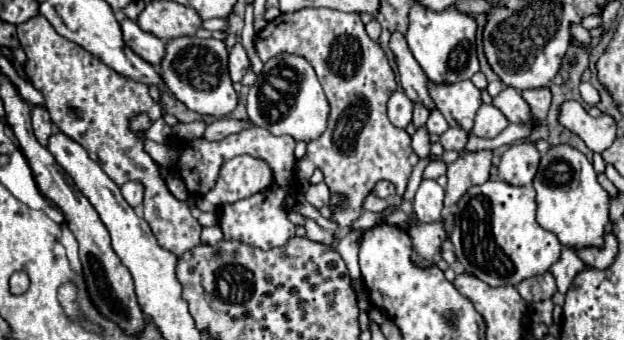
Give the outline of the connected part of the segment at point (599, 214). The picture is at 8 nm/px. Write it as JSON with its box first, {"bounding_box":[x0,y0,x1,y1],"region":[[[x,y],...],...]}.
{"bounding_box":[534,144,608,248],"region":[[[568,144],[550,146],[546,154],[540,158],[538,172],[534,176],[536,190],[536,220],[542,228],[550,230],[558,236],[562,246],[566,248],[586,248],[586,246],[602,246],[604,242],[604,226],[608,224],[608,192],[598,184],[596,172],[588,158]]]}

